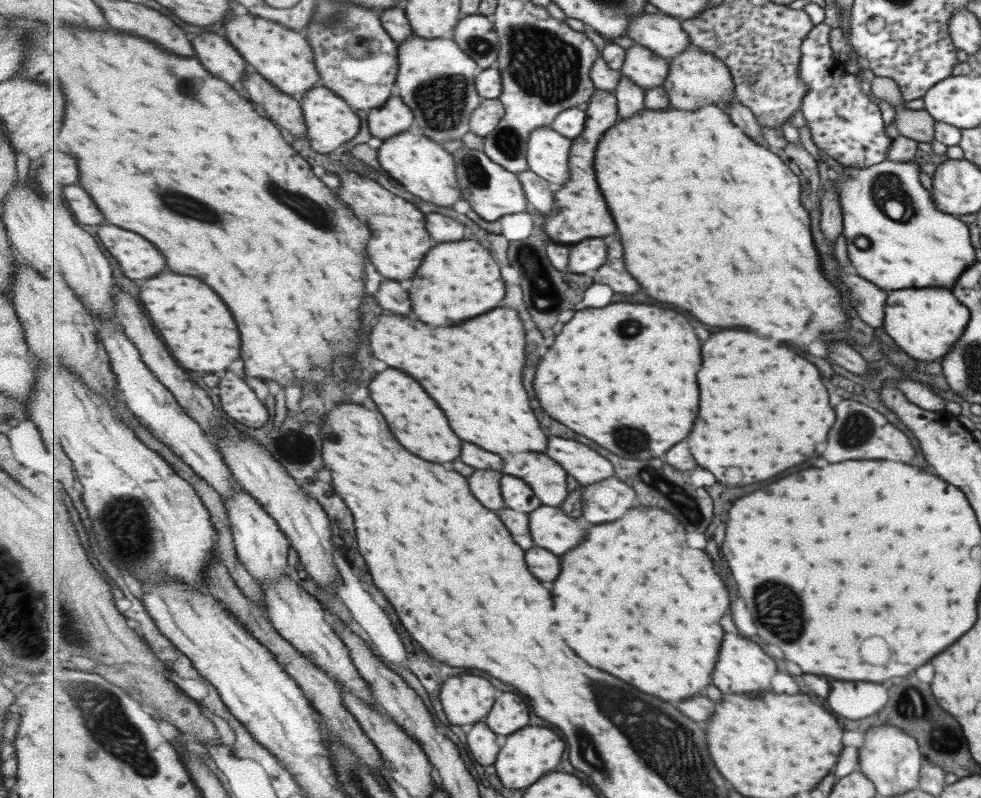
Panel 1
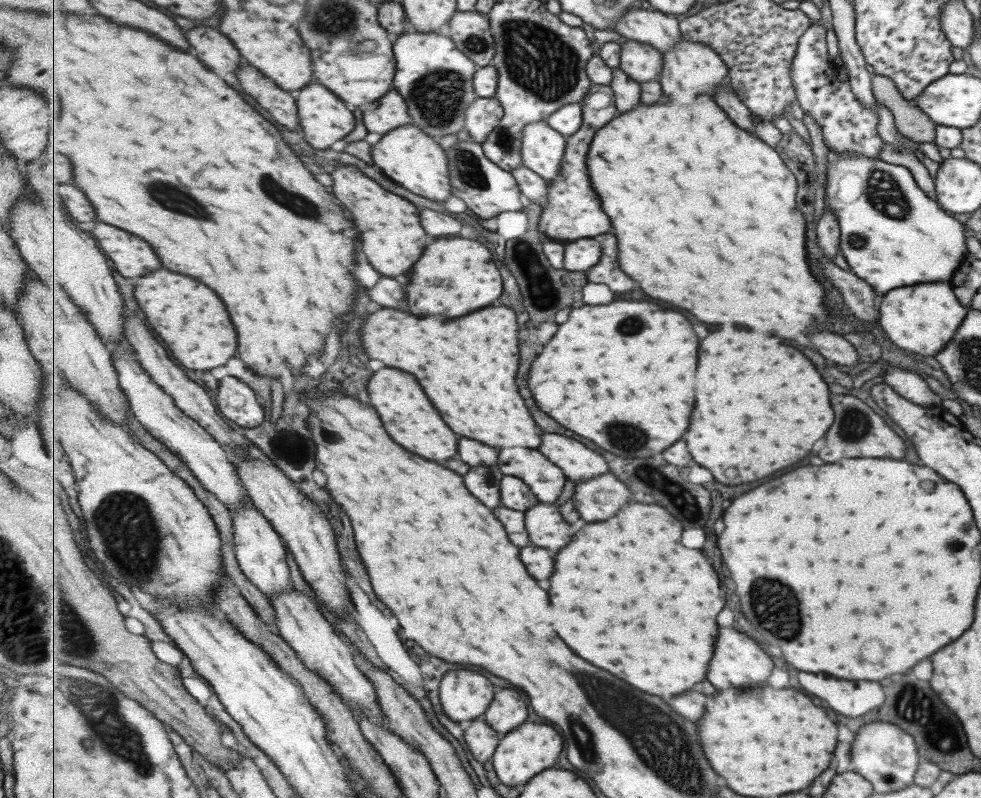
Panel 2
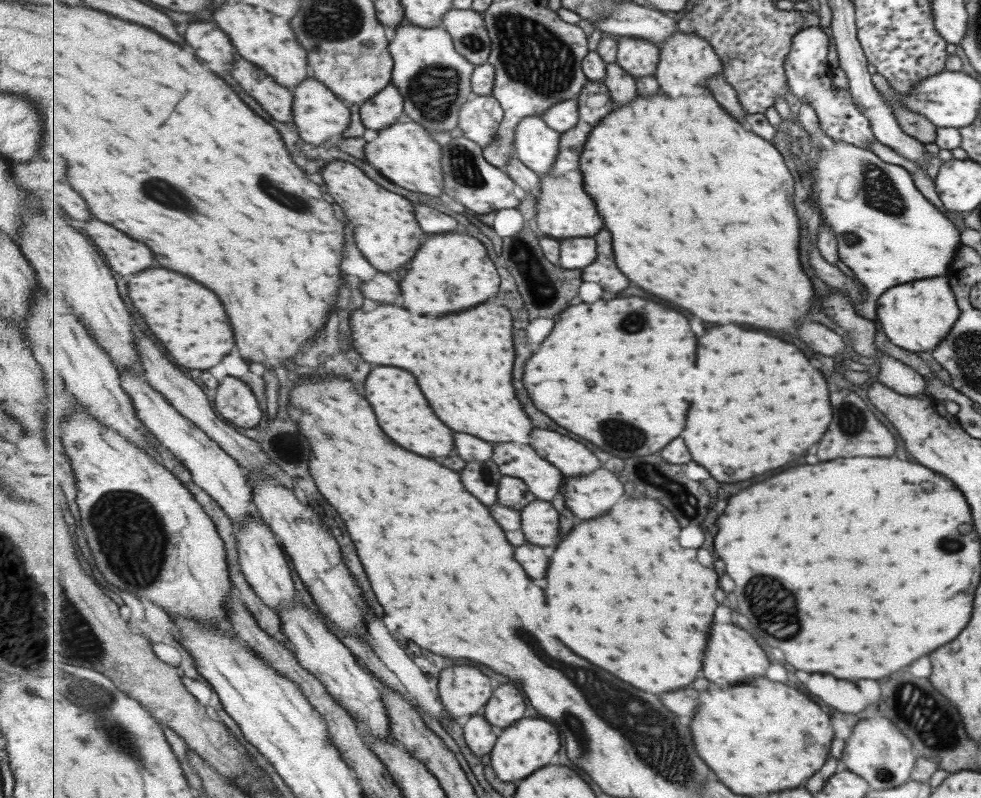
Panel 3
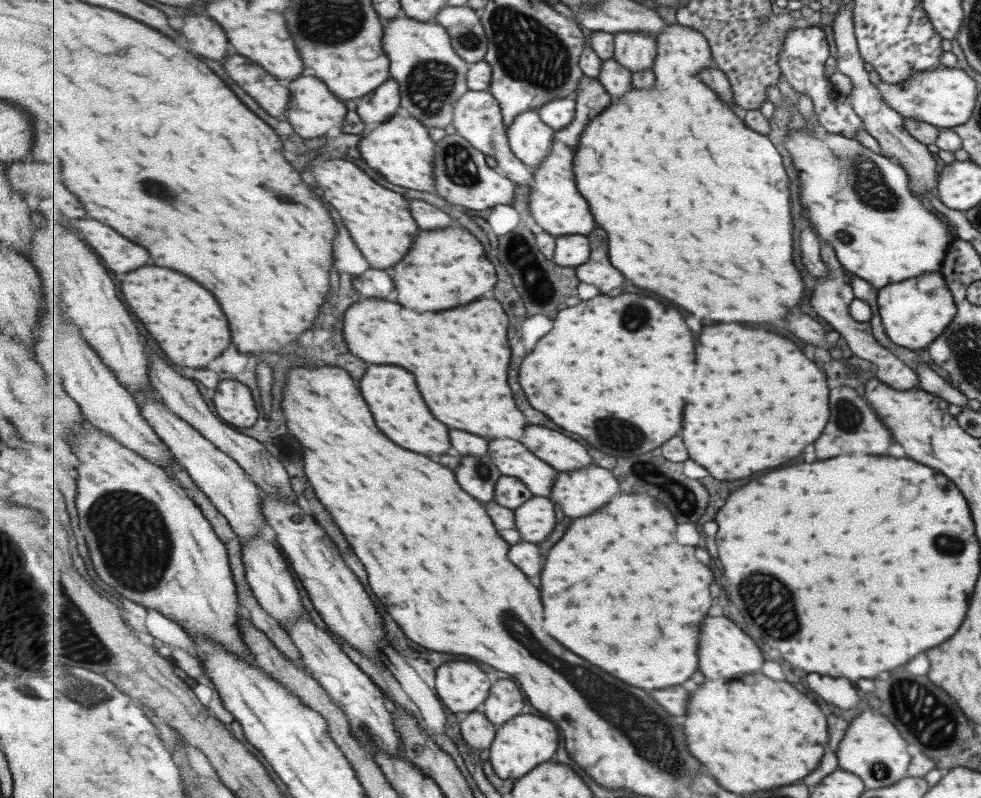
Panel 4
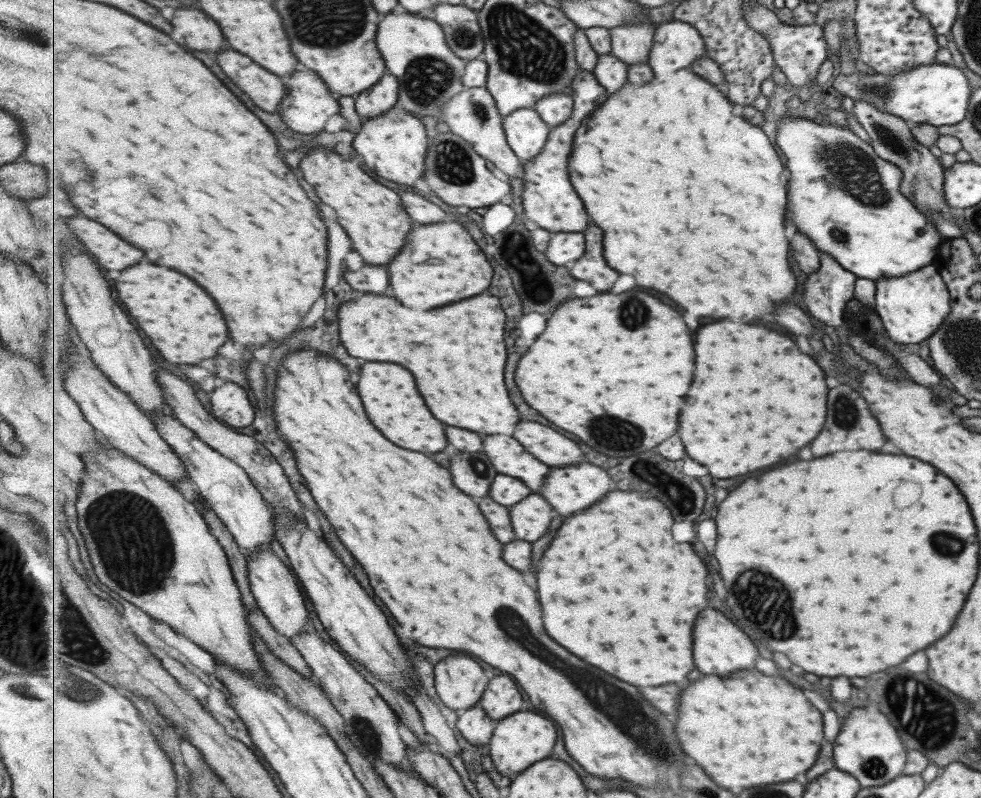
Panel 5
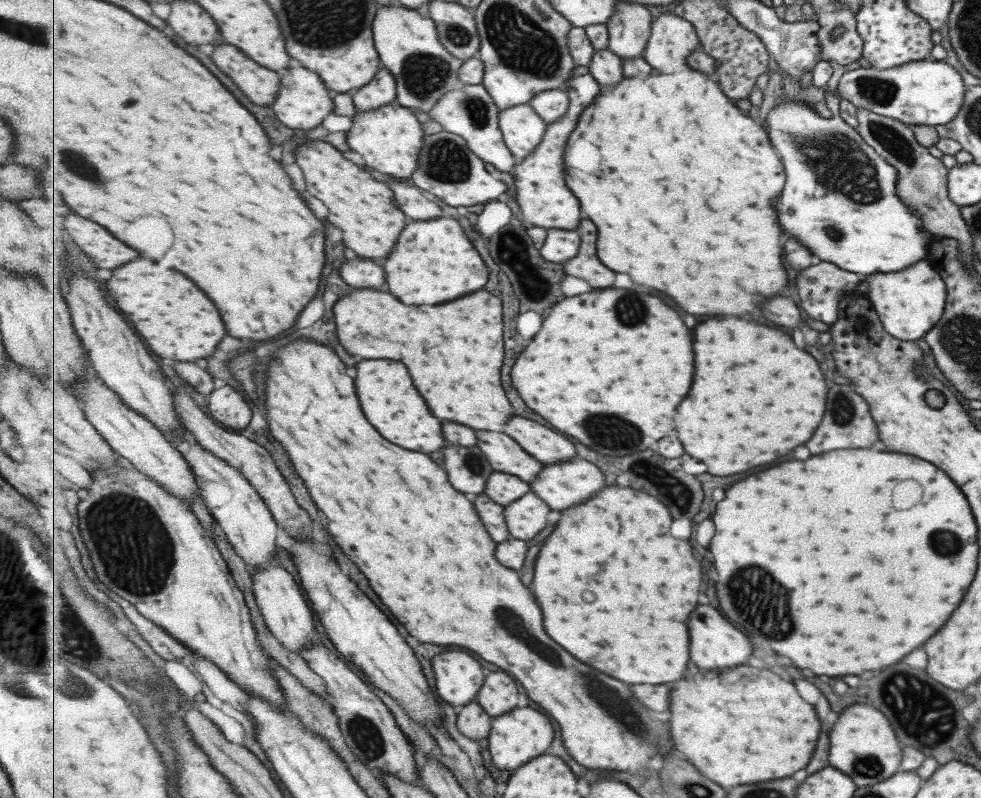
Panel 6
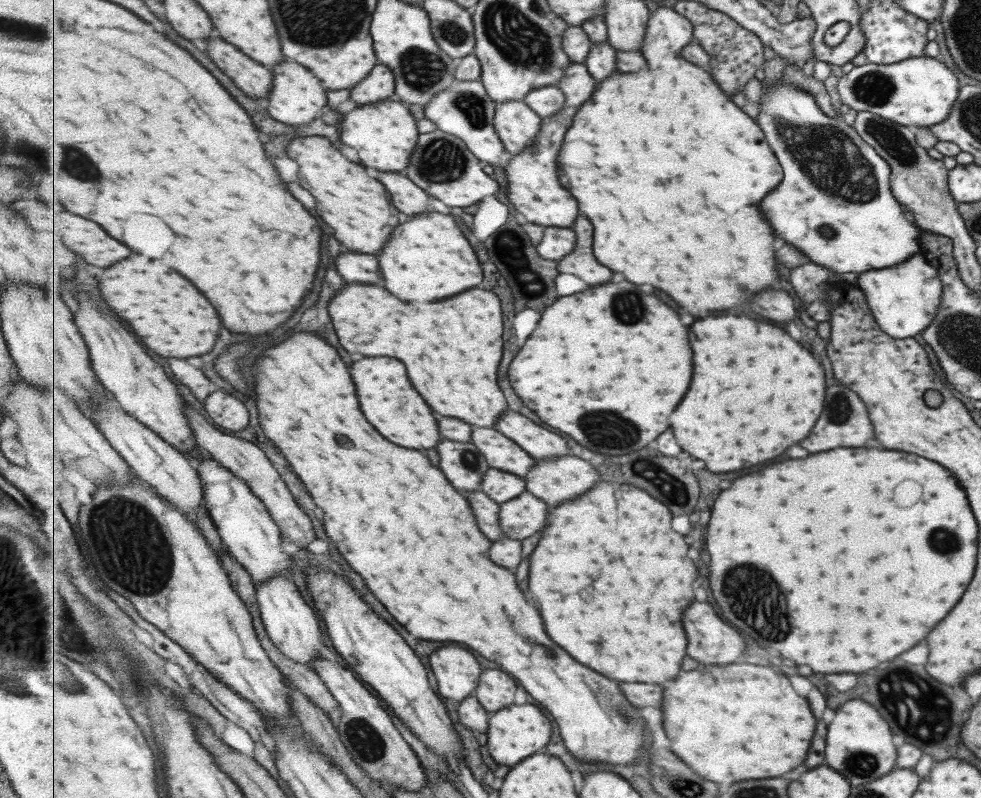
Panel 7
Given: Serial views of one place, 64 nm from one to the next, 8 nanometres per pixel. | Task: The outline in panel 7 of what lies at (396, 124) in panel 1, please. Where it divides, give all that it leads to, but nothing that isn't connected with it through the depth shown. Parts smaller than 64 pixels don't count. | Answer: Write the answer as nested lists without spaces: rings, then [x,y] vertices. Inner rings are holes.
[[[380,62],[369,77],[351,89],[351,96],[358,106],[367,106],[391,98],[393,92],[396,92],[395,74],[389,66]]]

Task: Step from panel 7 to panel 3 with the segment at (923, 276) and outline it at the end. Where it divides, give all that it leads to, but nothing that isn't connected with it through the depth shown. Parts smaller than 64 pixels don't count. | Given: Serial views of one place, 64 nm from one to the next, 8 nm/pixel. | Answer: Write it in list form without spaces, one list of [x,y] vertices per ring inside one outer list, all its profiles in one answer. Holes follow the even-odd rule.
[[[946,276],[921,278],[891,286],[876,300],[876,318],[883,334],[899,348],[910,352],[933,351],[945,338],[959,316],[959,307],[949,288]]]

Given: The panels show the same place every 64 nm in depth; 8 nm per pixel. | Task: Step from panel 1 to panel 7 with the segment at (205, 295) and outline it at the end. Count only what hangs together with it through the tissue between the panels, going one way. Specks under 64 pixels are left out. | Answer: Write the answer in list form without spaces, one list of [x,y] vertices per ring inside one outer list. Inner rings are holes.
[[[137,254],[111,266],[101,280],[101,292],[115,314],[125,318],[143,342],[165,358],[203,356],[213,350],[221,334],[221,318],[205,294],[179,272],[165,270],[159,260]]]

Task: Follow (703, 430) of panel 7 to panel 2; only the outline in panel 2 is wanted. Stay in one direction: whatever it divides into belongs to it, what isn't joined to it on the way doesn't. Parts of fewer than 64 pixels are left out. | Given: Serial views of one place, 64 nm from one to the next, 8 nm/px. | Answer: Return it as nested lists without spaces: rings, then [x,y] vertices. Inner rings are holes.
[[[725,326],[705,338],[697,386],[697,410],[685,440],[695,460],[709,468],[719,482],[729,486],[755,482],[801,462],[811,454],[813,442],[823,438],[833,422],[833,410],[827,402],[827,386],[811,360],[799,350],[783,346],[777,338],[767,338],[759,332]]]

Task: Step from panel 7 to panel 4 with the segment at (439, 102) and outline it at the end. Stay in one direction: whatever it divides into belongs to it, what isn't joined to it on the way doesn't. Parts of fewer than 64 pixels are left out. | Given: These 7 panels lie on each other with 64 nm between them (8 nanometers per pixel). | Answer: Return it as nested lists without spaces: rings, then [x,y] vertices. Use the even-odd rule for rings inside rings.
[[[469,90],[461,97],[455,108],[455,129],[463,135],[475,148],[486,155],[493,155],[499,161],[498,168],[506,173],[506,176],[518,184],[535,188],[535,173],[513,152],[508,139],[508,132],[504,122],[502,107],[498,99],[487,90]]]

